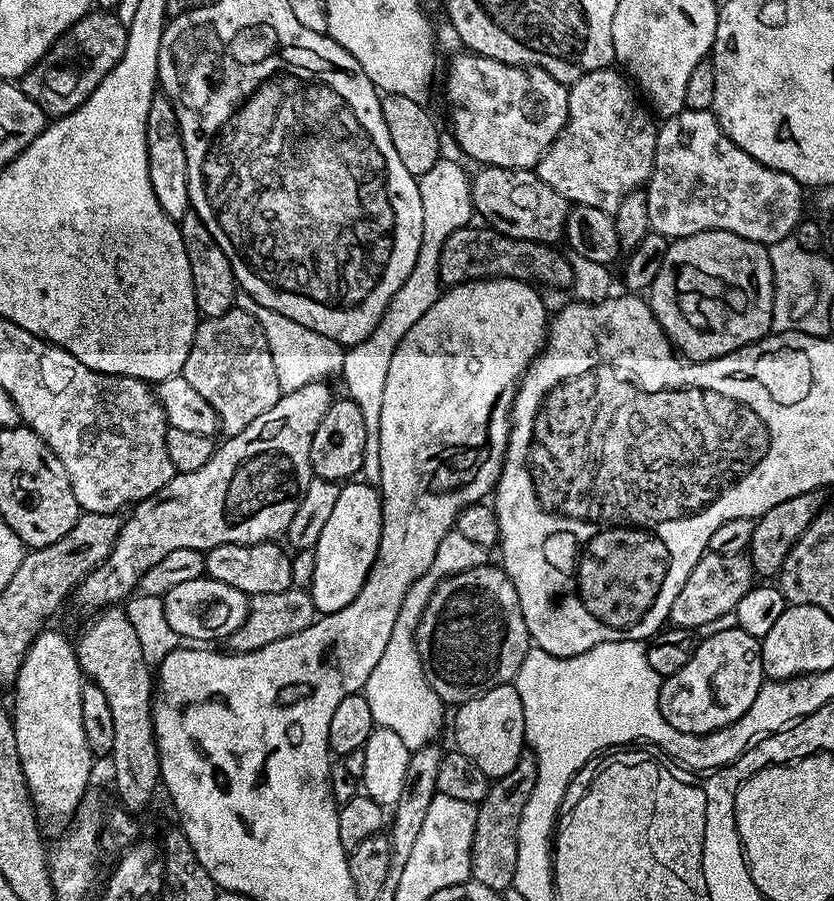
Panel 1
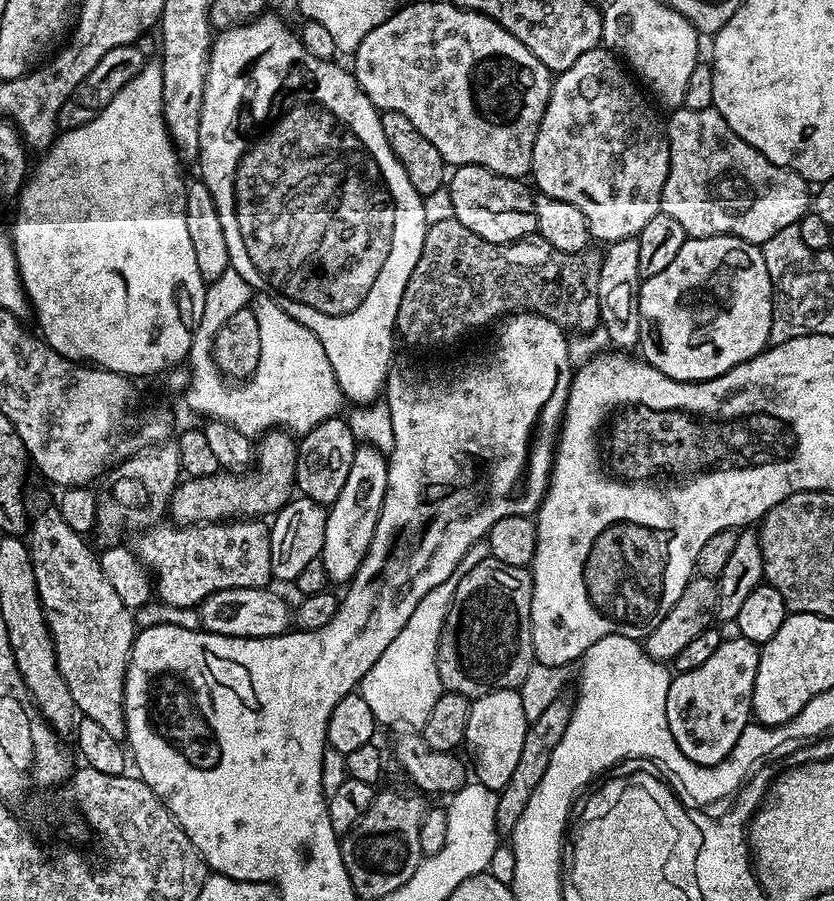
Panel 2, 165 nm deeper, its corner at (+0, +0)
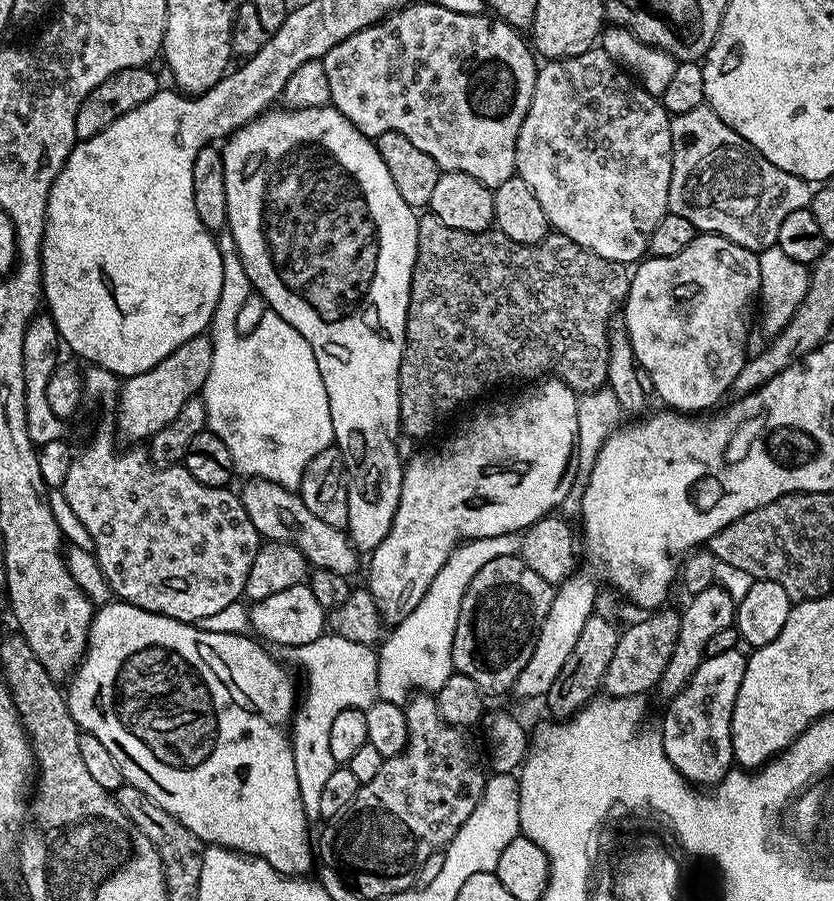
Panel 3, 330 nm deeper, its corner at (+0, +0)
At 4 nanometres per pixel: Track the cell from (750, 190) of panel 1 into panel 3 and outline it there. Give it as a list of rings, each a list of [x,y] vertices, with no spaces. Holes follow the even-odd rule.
[[[707,103],[698,106],[694,110],[686,110],[686,114],[672,116],[670,119],[670,138],[672,139],[672,173],[670,174],[668,210],[674,214],[682,214],[682,218],[687,218],[696,227],[697,233],[721,236],[738,246],[749,248],[751,252],[759,254],[764,249],[771,248],[772,245],[775,245],[776,239],[778,238],[778,230],[782,227],[782,221],[788,215],[794,214],[794,210],[802,210],[811,205],[814,188],[809,181],[798,178],[794,174],[790,174],[786,170],[774,166],[774,162],[770,162],[759,150],[754,146],[750,146],[750,142],[746,142],[746,138],[742,138],[734,130],[730,130],[730,126],[726,126],[726,122],[722,122],[722,118],[718,118],[718,114],[714,114],[714,110],[708,107]]]

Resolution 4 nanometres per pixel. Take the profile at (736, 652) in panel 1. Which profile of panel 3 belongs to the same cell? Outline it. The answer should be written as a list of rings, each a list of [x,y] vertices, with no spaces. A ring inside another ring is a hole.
[[[740,650],[705,656],[686,687],[667,701],[668,713],[664,716],[664,728],[662,727],[664,753],[670,758],[672,765],[683,774],[685,781],[693,786],[715,786],[733,767],[732,715],[734,702],[738,698],[738,686],[742,686],[747,665],[748,656],[740,653]]]

